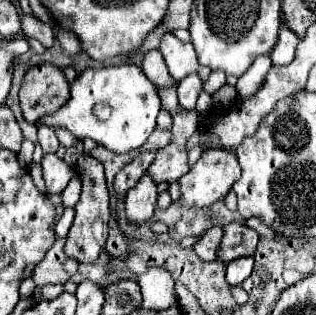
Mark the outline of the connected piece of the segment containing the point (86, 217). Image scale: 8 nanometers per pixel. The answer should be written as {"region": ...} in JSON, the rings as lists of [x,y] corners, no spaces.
{"region":[[[88,153],[78,155],[76,159],[78,163],[78,177],[82,181],[82,195],[80,201],[76,203],[74,211],[74,223],[70,227],[66,245],[64,245],[64,253],[66,257],[76,259],[80,263],[94,263],[98,259],[98,253],[102,251],[106,237],[108,237],[108,219],[110,219],[110,195],[108,195],[108,187],[106,187],[106,177],[102,171],[102,163],[98,163],[96,159],[92,159]]]}

